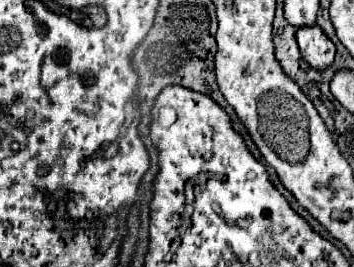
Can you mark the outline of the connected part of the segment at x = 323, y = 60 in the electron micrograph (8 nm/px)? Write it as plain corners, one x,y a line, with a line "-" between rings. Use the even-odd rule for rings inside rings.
315,24
309,28
297,28
297,44
301,56
317,70
327,68
335,58
335,44
325,36
325,32

